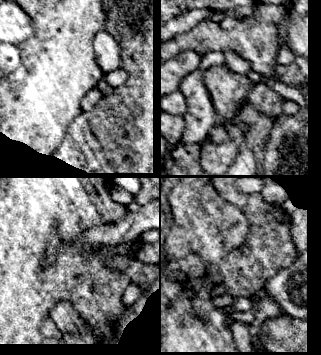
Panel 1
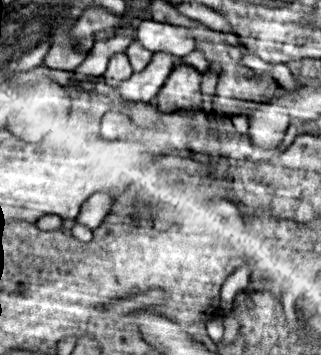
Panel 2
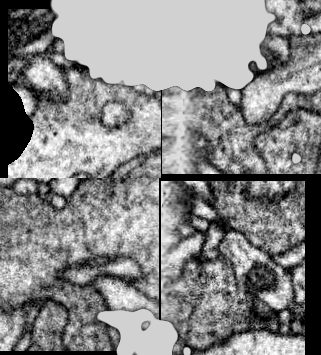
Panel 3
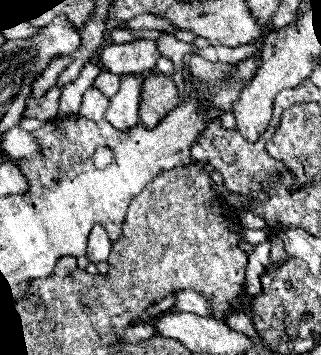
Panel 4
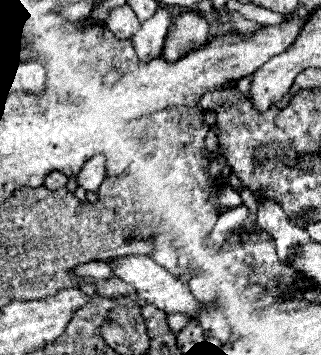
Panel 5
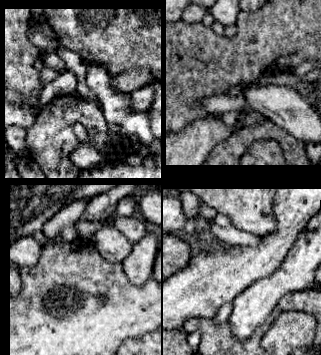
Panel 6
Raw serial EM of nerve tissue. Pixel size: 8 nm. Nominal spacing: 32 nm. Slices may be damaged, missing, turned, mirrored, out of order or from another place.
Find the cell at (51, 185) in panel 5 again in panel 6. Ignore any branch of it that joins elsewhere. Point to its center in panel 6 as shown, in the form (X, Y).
(194, 14)

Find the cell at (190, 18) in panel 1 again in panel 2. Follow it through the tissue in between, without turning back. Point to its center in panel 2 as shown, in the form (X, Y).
(201, 14)

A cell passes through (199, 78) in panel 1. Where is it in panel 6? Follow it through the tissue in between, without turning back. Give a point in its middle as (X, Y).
(139, 266)

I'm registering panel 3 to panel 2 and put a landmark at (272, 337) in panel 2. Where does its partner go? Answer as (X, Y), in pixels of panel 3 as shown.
(222, 307)

